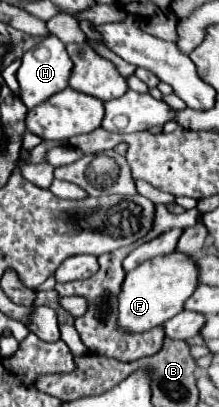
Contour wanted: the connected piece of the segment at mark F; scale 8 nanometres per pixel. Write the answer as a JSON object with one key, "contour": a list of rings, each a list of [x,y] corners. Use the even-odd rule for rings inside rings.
{"contour":[[[181,252],[157,256],[145,260],[141,266],[131,270],[123,282],[119,294],[119,326],[127,332],[145,332],[149,328],[165,324],[169,318],[183,310],[185,300],[199,286],[199,270],[193,258]]]}

